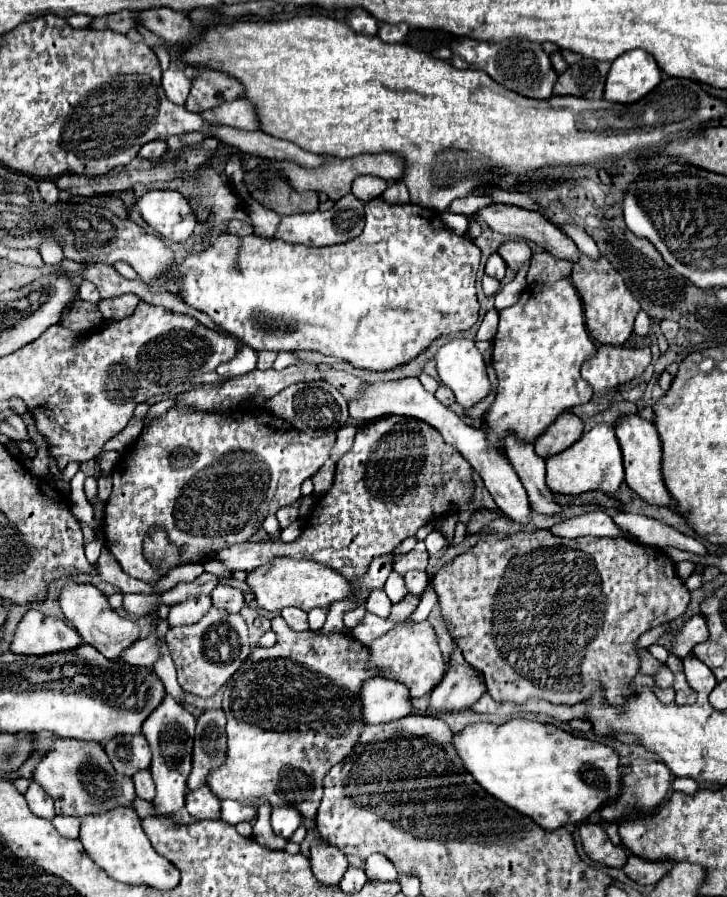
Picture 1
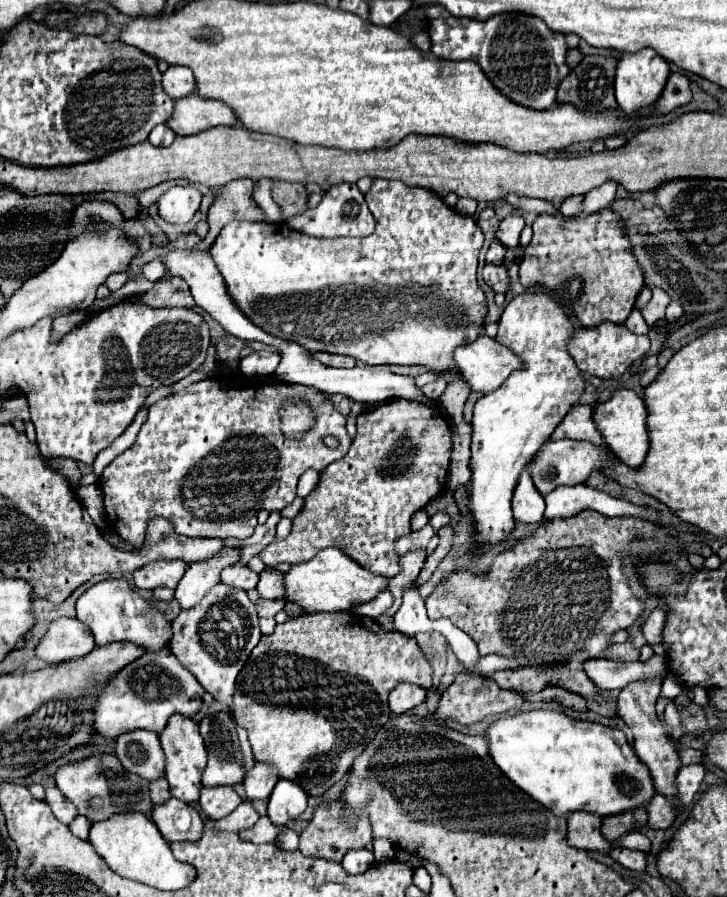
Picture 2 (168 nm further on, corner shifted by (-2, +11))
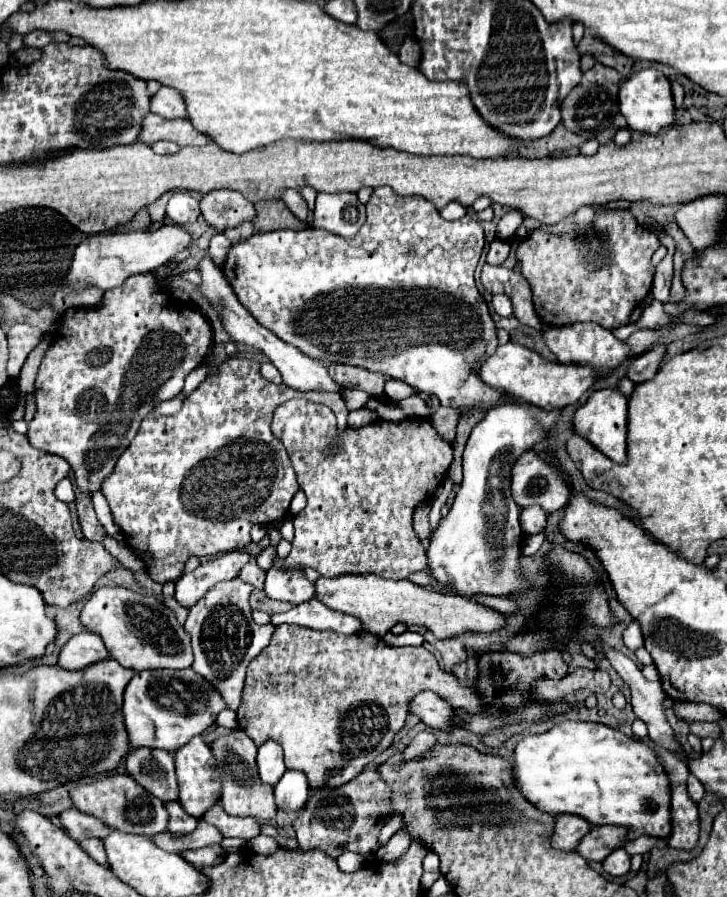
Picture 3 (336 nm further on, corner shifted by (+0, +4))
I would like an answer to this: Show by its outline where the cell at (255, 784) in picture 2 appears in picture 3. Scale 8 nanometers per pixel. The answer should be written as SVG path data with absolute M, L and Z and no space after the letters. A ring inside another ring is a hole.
M269 741L269 743L263 743L263 747L259 747L257 769L259 769L261 783L271 785L271 787L277 785L277 781L285 773L285 765L283 765L283 755L281 755L279 743Z

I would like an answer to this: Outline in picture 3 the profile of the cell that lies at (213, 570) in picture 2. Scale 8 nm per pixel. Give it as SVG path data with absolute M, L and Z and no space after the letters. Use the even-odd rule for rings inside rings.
M229 551L223 553L221 557L203 561L195 571L185 573L177 581L175 589L175 599L183 607L193 607L215 583L219 581L229 581L237 577L241 567L249 561L249 555L245 551Z

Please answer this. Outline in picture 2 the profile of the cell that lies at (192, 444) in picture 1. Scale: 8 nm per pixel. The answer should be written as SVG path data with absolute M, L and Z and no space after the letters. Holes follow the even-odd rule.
M207 378L155 402L149 408L149 418L141 426L135 444L103 470L99 486L105 498L105 516L109 518L111 528L131 544L143 544L147 524L155 516L169 520L175 531L183 536L245 540L257 526L259 510L281 512L297 496L295 488L305 470L327 468L331 462L343 458L349 446L351 438L345 430L345 416L335 410L329 398L319 390L275 378L247 380L247 386L233 386L219 378ZM291 396L311 398L315 404L313 408L319 410L317 424L309 430L305 440L287 440L281 434L279 406ZM329 434L339 438L337 448L327 448L323 444L323 438Z

